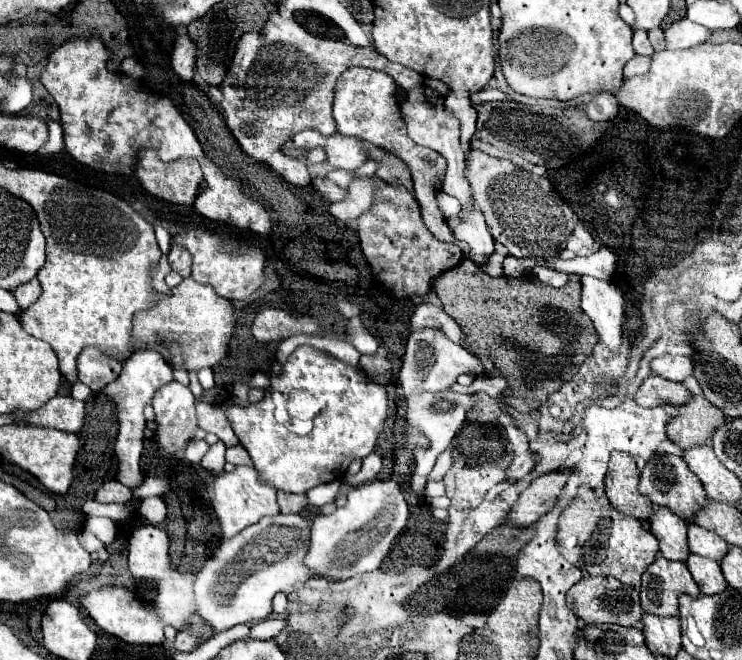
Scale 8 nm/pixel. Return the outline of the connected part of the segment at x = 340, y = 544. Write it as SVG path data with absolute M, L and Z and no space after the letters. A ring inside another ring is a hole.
M406 434L404 450L398 452L398 466L388 480L368 482L358 488L352 488L348 492L346 504L336 508L328 516L316 516L310 524L310 546L304 556L304 564L316 572L316 576L322 576L332 582L348 580L352 576L376 570L384 556L388 554L392 540L400 534L400 530L406 526L408 520L408 504L400 492L400 484L404 482L404 476L412 472L414 454L412 446L414 442L426 444L426 438L422 436L410 436Z

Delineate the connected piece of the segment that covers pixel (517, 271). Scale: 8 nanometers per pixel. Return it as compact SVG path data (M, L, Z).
M506 256L502 266L506 276L518 277L531 272L537 263L536 259L518 259L514 258L514 256Z

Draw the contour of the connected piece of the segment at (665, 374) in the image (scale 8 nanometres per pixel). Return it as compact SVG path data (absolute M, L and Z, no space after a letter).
M658 356L650 362L650 368L654 374L672 382L682 382L694 370L688 356Z

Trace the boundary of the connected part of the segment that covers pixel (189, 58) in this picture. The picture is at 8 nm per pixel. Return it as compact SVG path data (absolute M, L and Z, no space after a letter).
M180 36L174 44L172 52L172 68L180 80L190 82L194 76L194 62L196 62L196 46L188 36Z

